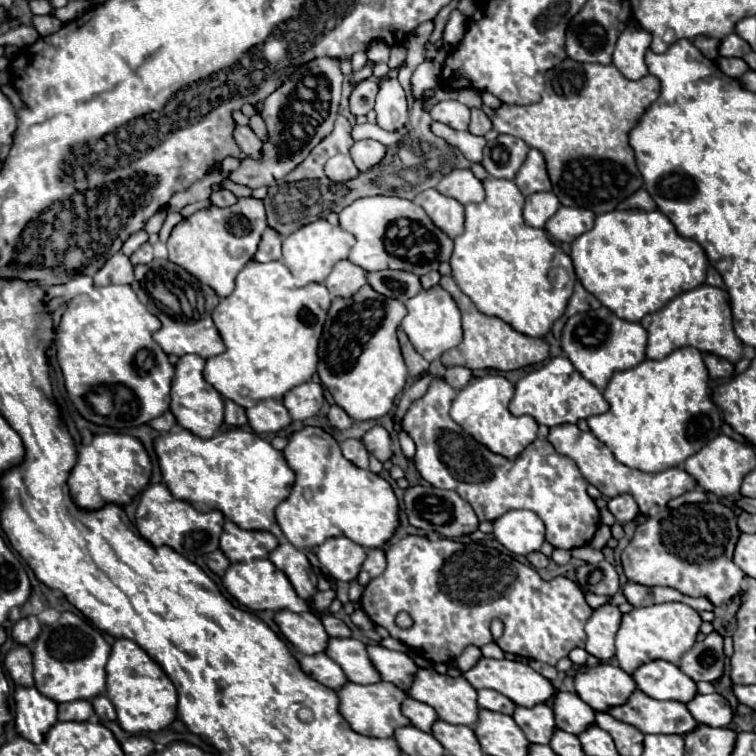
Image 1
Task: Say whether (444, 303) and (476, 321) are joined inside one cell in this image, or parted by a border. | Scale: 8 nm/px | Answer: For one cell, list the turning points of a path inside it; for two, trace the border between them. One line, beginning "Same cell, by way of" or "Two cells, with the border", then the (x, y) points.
Two cells, with the border (439, 285), (446, 289), (457, 302), (462, 315), (463, 330), (463, 341), (456, 347), (453, 347), (453, 349), (445, 351), (441, 355), (440, 360)

